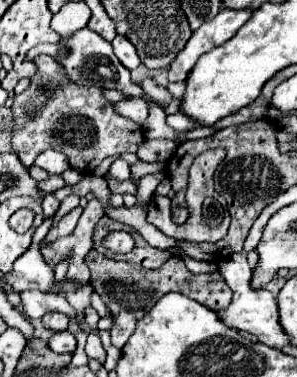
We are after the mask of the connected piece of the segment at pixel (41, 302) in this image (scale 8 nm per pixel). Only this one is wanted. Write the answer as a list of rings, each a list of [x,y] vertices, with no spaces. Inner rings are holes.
[[[22,292],[20,294],[22,298],[22,308],[24,308],[24,314],[30,318],[30,320],[36,320],[36,318],[42,318],[44,314],[48,312],[62,312],[68,316],[68,320],[76,320],[80,324],[80,328],[90,334],[90,328],[88,324],[84,322],[82,314],[76,312],[62,294],[44,294],[44,292]]]

